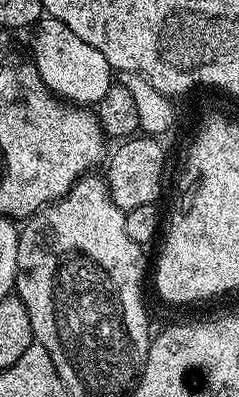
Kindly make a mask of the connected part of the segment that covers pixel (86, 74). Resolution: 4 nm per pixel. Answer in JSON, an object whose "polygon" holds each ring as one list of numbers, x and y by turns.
{"polygon":[[41,19,35,32,36,41,32,44,30,56,36,69,40,71,42,82,53,94,76,106,95,106,102,98,106,98,106,90,110,90,110,86,114,83,114,70,106,62,106,58,102,58,102,50,82,42,82,38,78,38,78,34,71,32,60,20]]}

